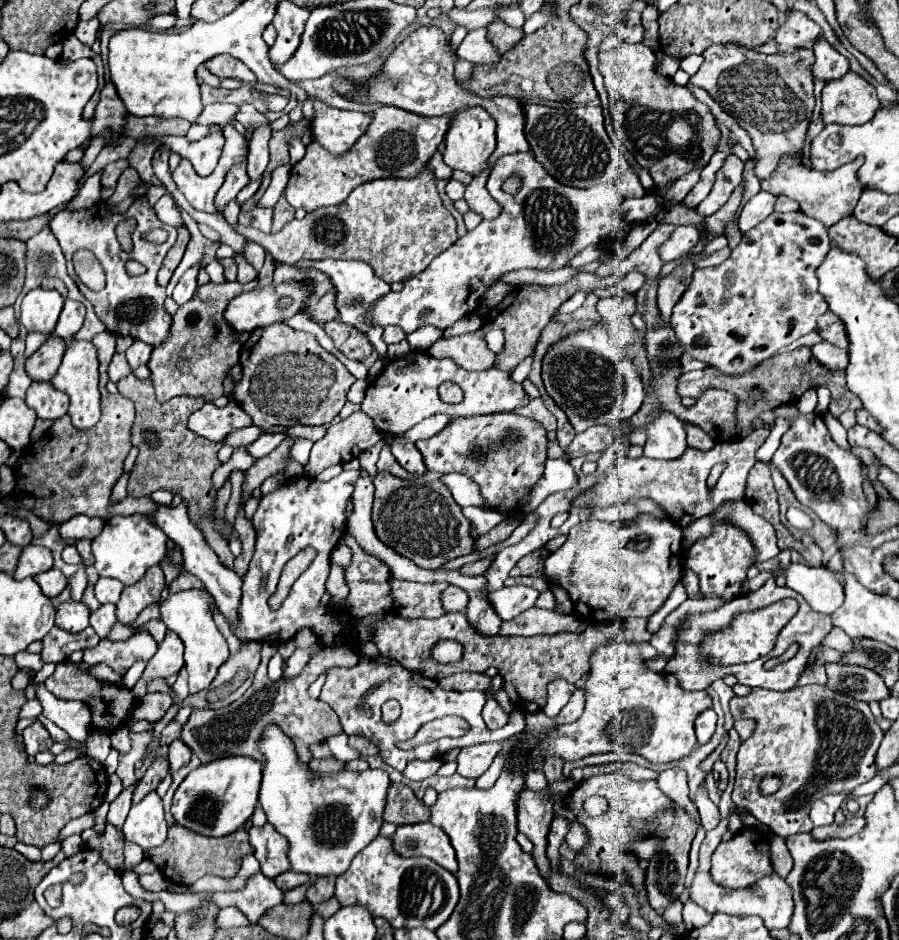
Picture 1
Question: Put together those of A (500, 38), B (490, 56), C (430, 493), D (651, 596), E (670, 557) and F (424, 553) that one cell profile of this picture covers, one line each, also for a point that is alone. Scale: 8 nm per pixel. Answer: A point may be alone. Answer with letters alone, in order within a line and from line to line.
A
B
C F
D E

